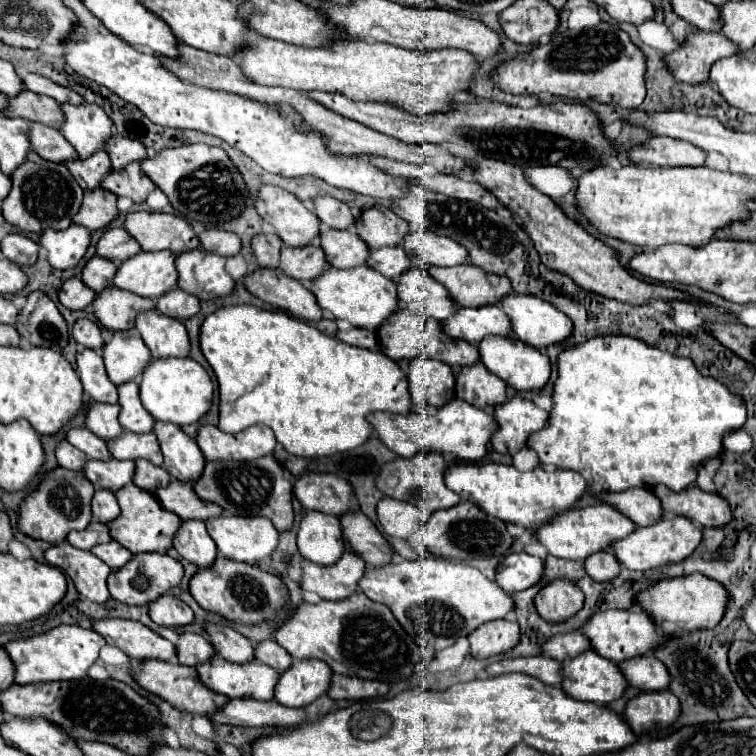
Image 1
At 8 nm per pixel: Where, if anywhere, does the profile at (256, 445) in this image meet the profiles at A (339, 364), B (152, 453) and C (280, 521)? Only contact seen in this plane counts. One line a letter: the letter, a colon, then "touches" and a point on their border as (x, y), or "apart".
A: touches (249, 427)
B: apart
C: touches (239, 460)

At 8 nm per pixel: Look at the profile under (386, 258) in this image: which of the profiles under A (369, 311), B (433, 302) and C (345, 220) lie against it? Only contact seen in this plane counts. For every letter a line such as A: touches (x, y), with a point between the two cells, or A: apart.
A: touches (378, 271)
B: touches (403, 271)
C: apart

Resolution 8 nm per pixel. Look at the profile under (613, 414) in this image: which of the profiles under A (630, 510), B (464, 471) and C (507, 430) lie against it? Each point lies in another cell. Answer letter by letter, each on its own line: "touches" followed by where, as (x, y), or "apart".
A: touches (624, 490)
B: touches (560, 469)
C: touches (537, 429)

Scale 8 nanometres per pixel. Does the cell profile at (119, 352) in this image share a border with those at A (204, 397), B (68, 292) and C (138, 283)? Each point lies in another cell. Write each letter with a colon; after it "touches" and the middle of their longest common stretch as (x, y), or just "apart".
A: touches (144, 368)
B: apart
C: apart

